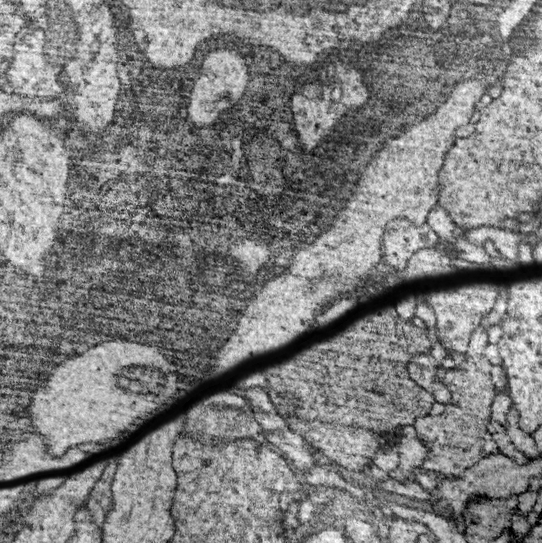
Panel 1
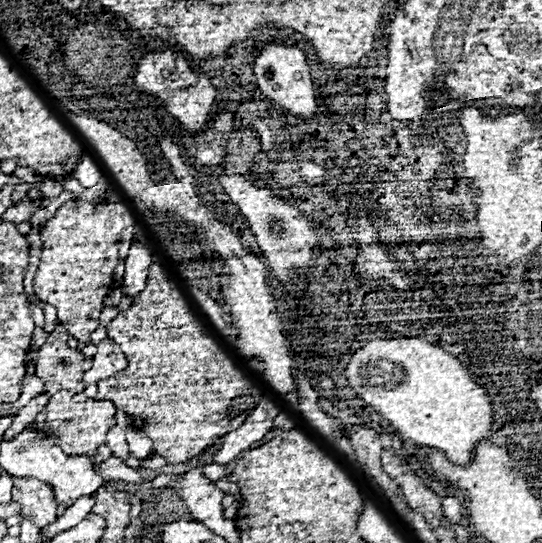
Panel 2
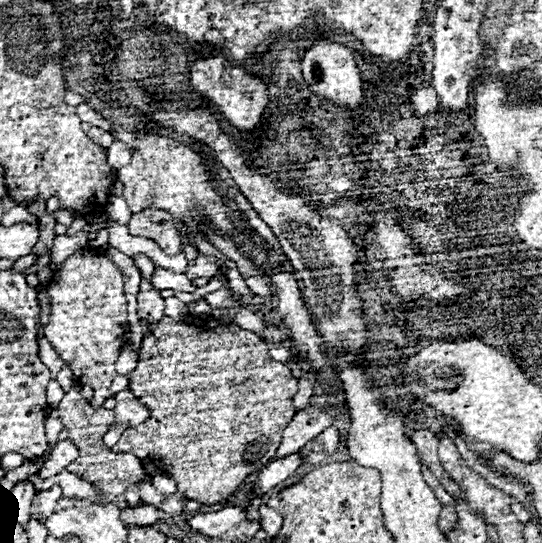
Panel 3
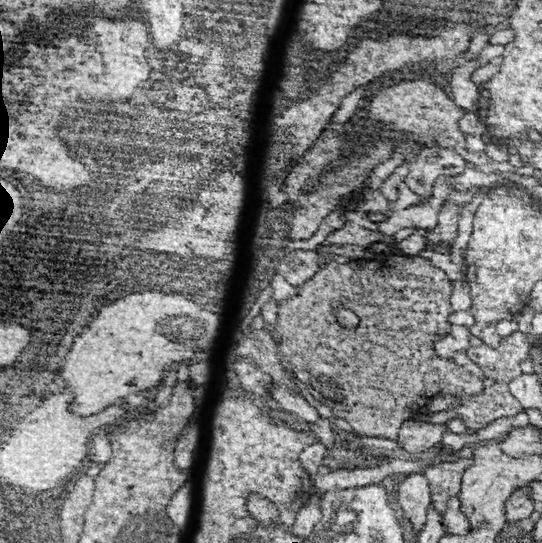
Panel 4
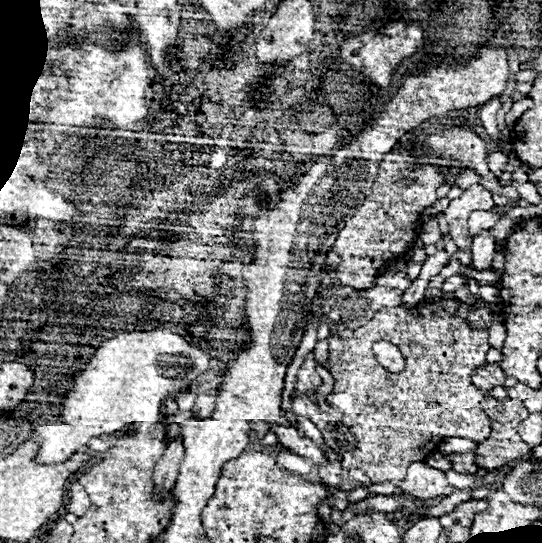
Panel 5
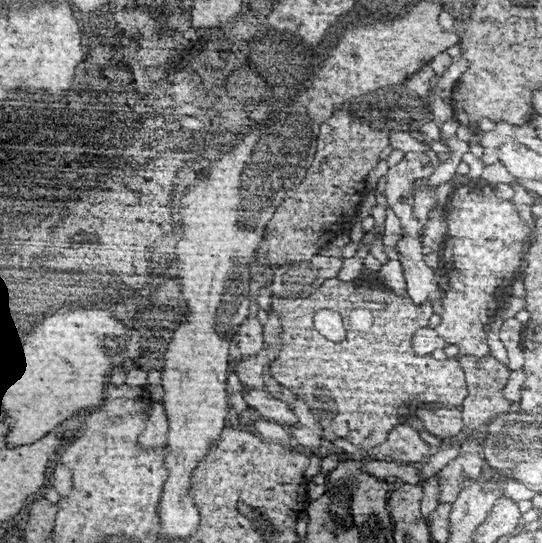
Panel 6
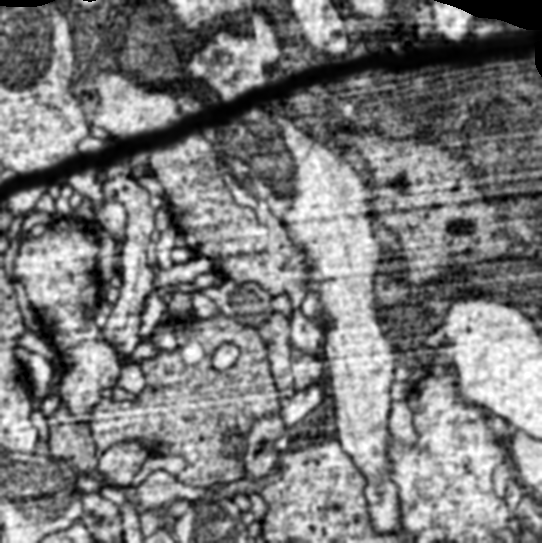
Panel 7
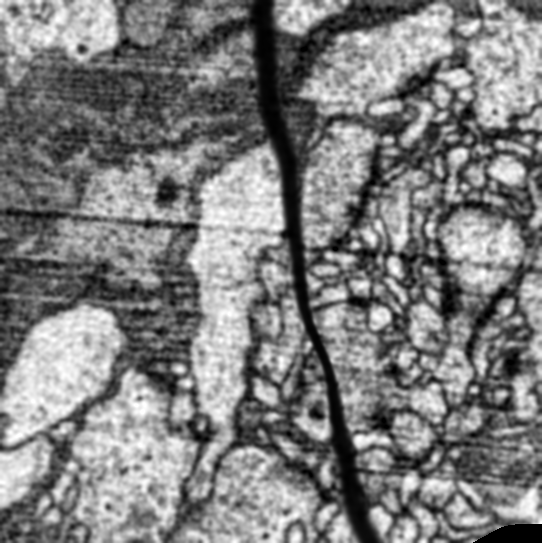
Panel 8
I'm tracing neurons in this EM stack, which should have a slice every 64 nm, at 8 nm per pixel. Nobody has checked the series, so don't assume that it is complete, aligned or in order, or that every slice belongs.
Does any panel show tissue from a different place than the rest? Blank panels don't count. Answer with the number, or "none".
none

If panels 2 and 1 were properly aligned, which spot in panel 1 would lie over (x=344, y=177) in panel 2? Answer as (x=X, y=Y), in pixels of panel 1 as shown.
(x=188, y=184)

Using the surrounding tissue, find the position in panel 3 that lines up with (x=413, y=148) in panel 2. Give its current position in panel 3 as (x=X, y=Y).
(x=435, y=156)

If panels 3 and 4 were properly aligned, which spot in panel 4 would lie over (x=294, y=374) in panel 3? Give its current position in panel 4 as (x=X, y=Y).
(x=279, y=309)

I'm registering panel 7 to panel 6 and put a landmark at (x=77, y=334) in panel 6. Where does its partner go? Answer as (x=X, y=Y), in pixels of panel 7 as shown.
(x=475, y=327)

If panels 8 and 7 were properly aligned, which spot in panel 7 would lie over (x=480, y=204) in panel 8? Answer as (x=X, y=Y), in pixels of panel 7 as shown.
(x=58, y=220)

